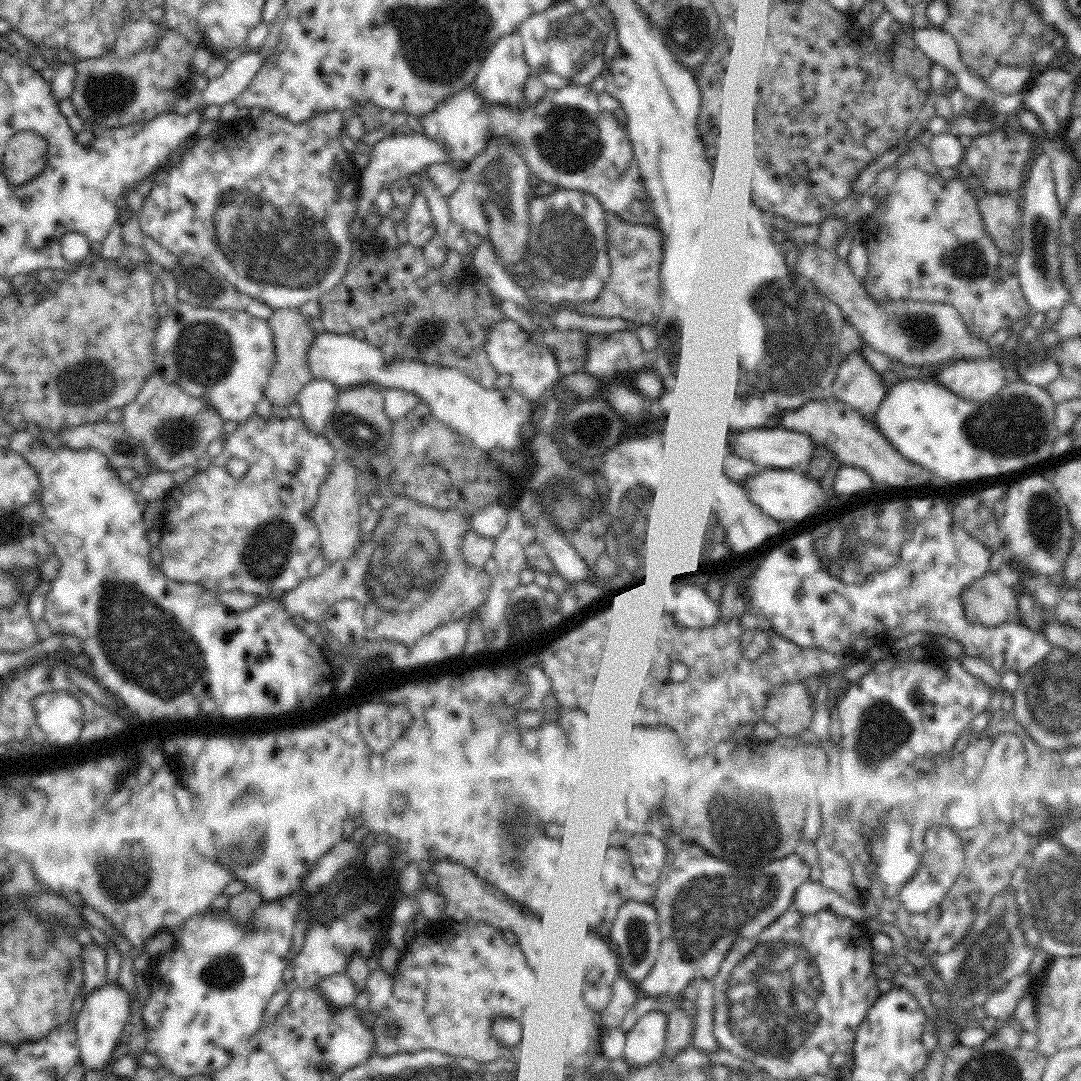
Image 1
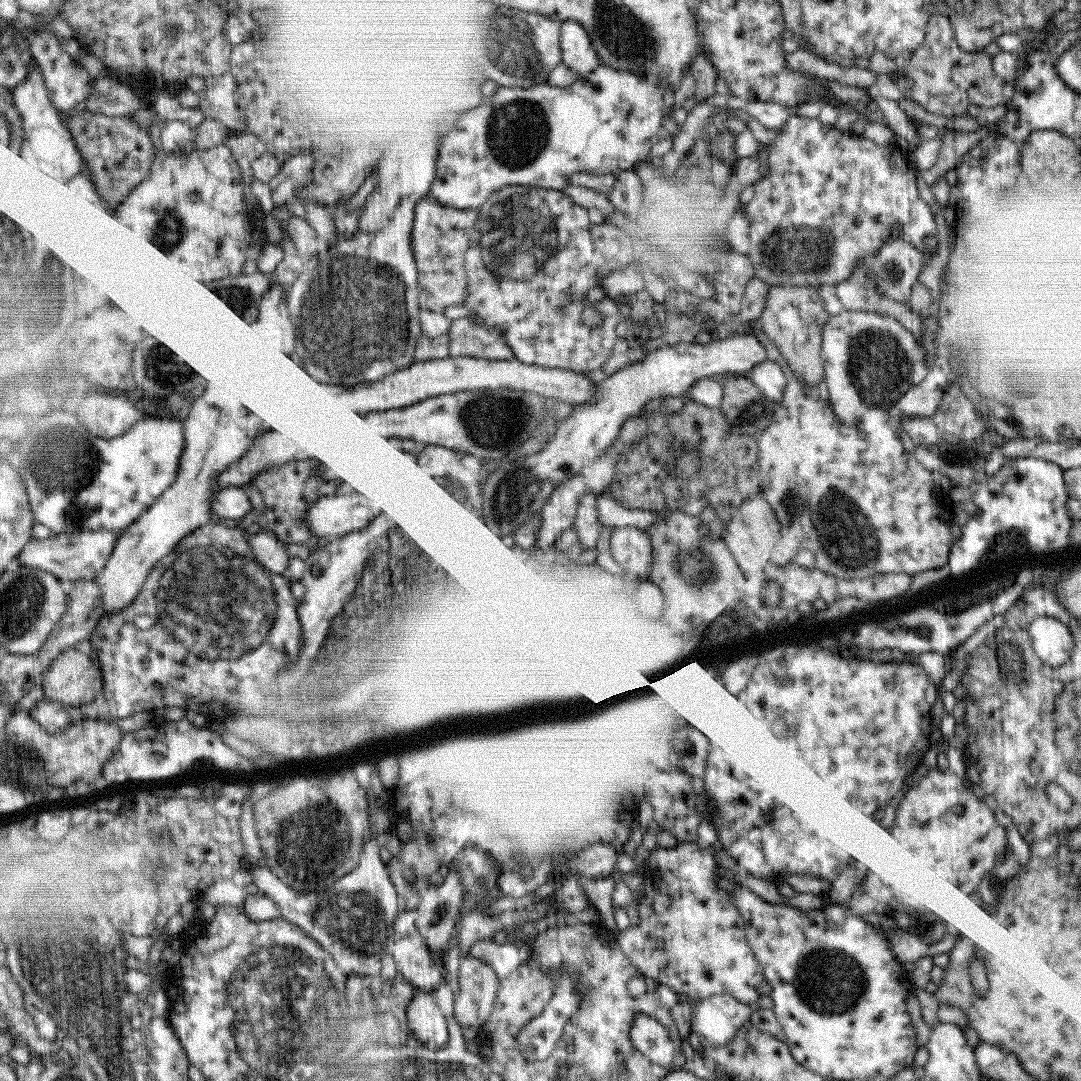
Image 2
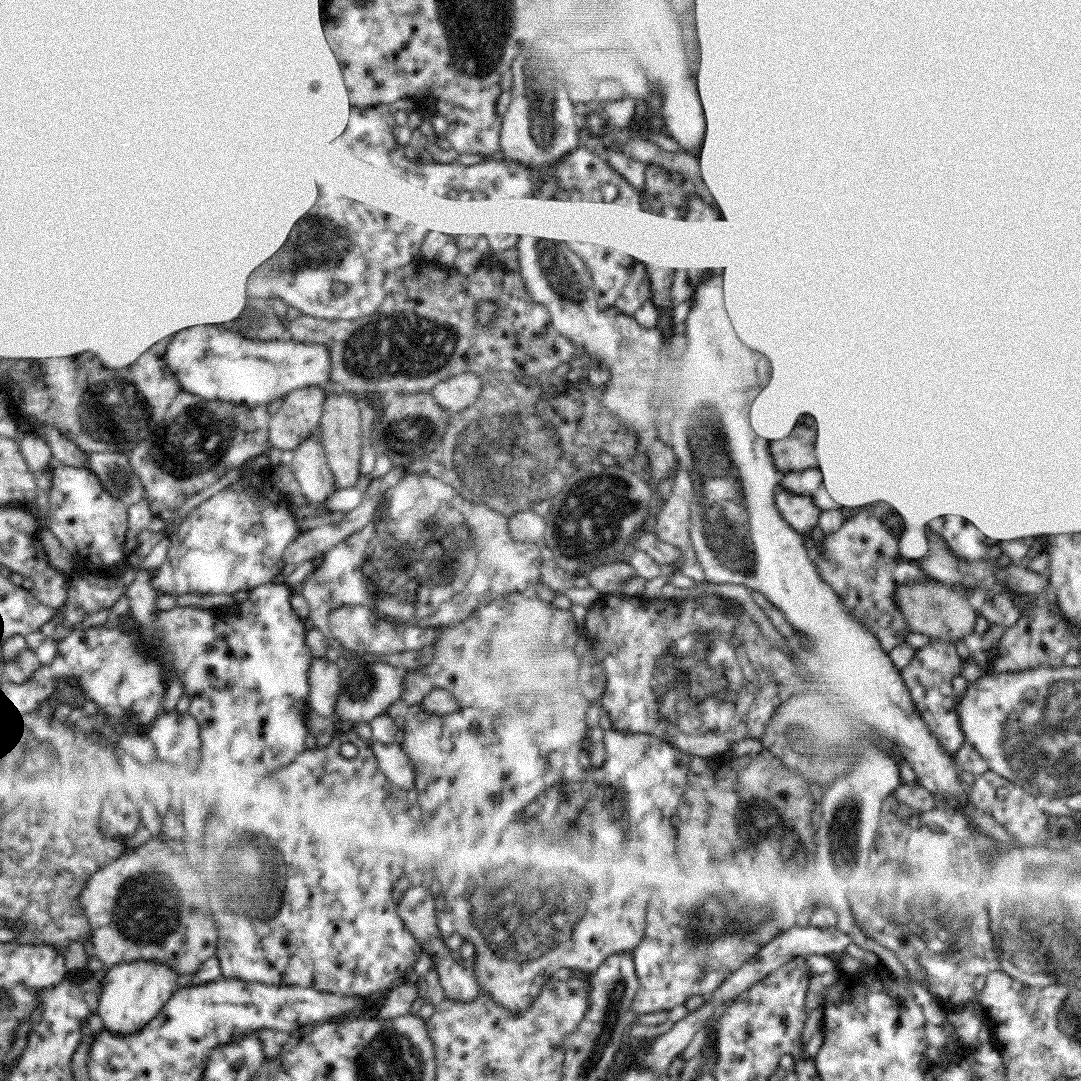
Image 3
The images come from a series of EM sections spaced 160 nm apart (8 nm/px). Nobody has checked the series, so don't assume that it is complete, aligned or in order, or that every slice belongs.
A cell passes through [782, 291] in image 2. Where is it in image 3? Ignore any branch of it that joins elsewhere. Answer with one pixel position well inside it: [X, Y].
[296, 420]

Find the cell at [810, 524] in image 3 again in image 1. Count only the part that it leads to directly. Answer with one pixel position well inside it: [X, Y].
[781, 495]

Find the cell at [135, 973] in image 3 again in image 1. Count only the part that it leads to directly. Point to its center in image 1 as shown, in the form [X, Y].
[98, 1021]

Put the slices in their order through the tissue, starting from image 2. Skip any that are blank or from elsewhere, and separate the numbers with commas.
2, 1, 3

